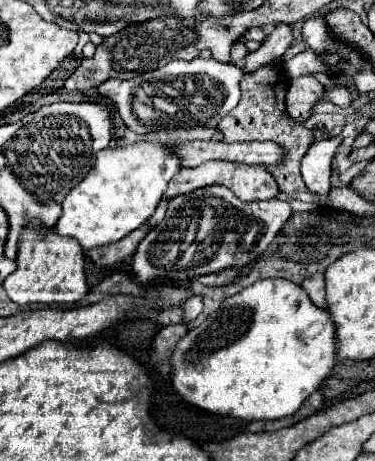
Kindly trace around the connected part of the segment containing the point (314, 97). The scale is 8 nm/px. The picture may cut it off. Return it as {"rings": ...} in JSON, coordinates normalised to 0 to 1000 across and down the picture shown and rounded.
{"rings":[[[803,165],[776,174],[765,187],[765,213],[760,213],[771,252],[787,256],[792,265],[813,265],[819,256],[829,256],[840,226],[861,217],[861,204],[867,204],[867,191],[840,165]]]}

